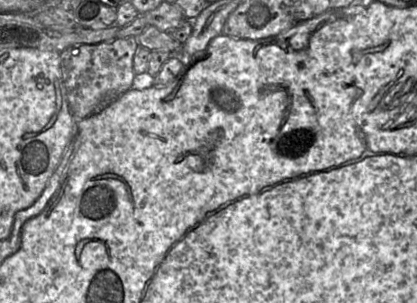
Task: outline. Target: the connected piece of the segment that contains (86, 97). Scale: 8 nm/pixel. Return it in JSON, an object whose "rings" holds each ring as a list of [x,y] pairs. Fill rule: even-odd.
{"rings":[[[126,37],[98,44],[73,45],[60,53],[62,80],[76,120],[101,112],[122,94],[136,87],[139,79],[145,78],[135,75],[133,68],[138,47],[136,37]]]}

